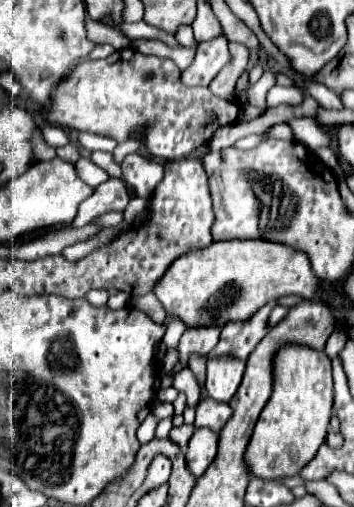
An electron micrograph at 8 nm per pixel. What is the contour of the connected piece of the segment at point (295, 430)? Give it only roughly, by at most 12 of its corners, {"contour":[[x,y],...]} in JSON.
{"contour":[[284,343],[246,463],[296,475],[326,441],[334,381],[322,351]]}

